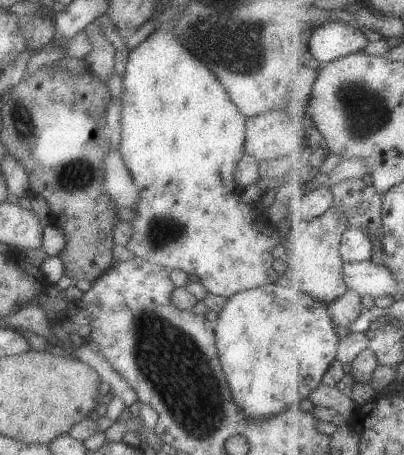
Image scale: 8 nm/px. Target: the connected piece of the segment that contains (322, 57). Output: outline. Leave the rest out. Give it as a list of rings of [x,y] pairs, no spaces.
[[[332,23],[318,27],[310,31],[309,38],[315,64],[318,65],[366,50],[370,46],[370,38],[360,27],[348,23]]]

